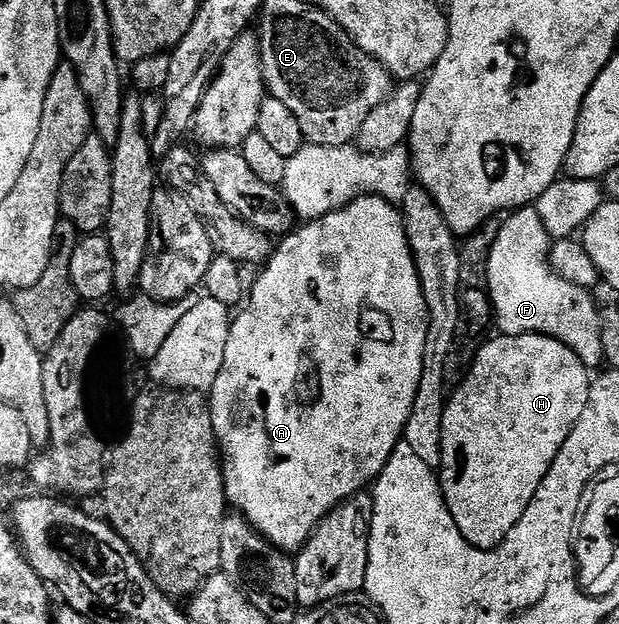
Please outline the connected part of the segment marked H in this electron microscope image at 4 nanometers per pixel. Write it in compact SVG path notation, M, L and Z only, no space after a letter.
M501 335L496 338L476 348L471 359L469 376L448 396L443 413L442 463L439 468L441 497L445 500L455 525L459 525L459 533L463 533L463 537L472 547L484 551L500 545L507 537L507 533L511 533L511 529L519 525L519 517L527 513L527 505L531 505L535 493L539 493L539 485L543 485L543 477L547 477L555 457L559 457L563 441L571 437L571 429L575 429L579 417L583 417L583 409L587 409L587 397L591 386L590 368L585 367L581 358L571 349L567 349L567 345L546 335Z

